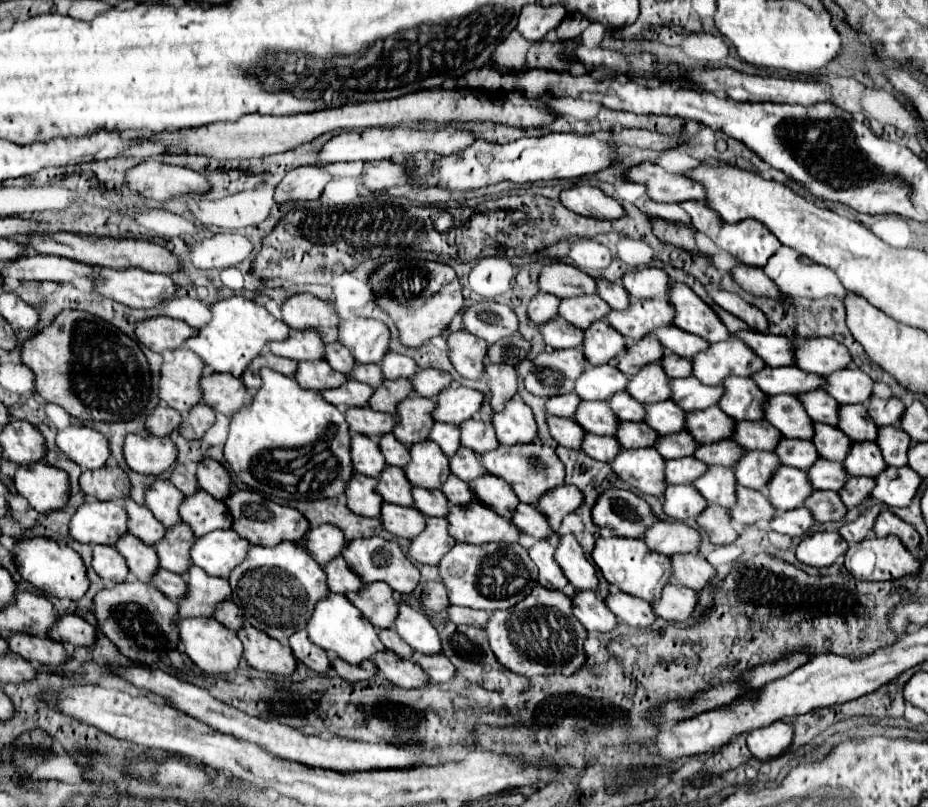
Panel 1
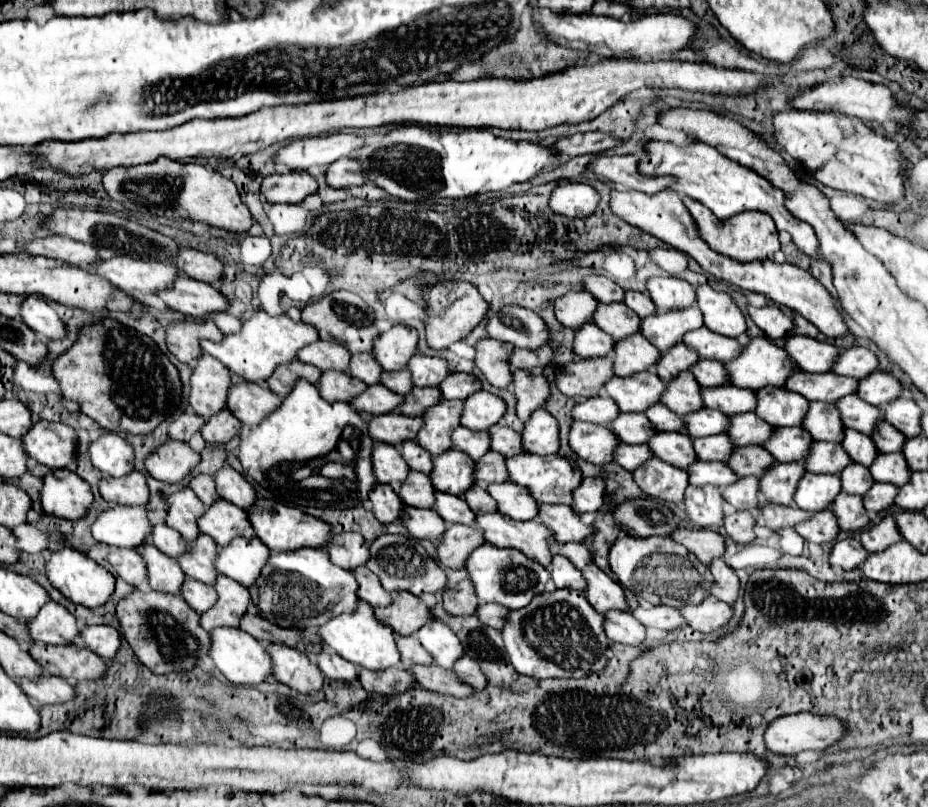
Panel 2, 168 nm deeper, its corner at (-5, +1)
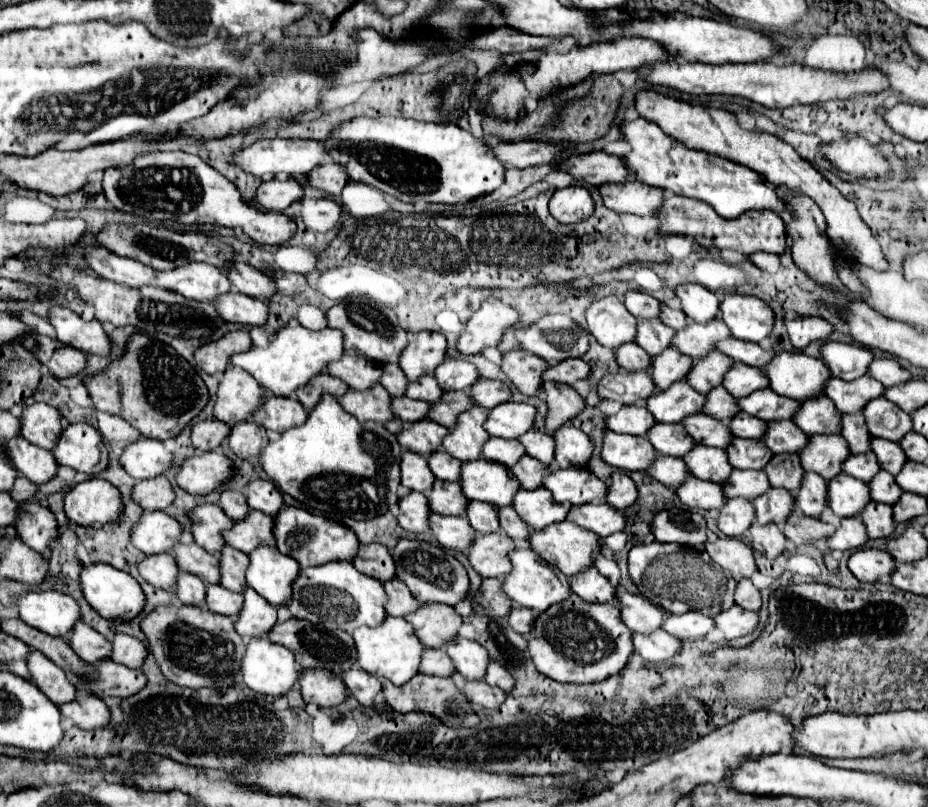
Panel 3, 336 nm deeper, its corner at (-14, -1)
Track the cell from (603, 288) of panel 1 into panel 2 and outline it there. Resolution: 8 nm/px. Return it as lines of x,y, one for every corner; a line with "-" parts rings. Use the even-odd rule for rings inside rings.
631,290
625,292
625,304
631,310
635,310
641,318
647,318
647,316
651,316
651,314
657,312
655,302
651,302
651,298
645,296
645,294
641,294
641,292
631,292

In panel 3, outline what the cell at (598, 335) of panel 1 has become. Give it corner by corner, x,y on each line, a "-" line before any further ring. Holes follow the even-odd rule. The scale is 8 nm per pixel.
666,348
662,350
662,354
650,360
648,372
656,390
664,390
668,388
668,384
682,380
690,366
692,366
692,358
676,352
676,348

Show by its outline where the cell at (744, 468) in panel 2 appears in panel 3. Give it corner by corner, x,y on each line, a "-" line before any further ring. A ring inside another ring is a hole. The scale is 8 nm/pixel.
774,454
770,458
770,462
762,468
768,476
770,486
780,486
792,492
792,488
796,488
796,484
800,484
800,472
804,472
800,468
800,462
796,460
796,454

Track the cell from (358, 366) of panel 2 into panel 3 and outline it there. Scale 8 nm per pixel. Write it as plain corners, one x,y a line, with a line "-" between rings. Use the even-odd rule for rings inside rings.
384,364
380,384
390,392
390,396
404,396
404,388
408,384
408,378
400,370
398,364

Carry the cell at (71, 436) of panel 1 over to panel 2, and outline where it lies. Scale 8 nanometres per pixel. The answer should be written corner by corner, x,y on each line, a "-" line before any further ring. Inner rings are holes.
107,432
89,444
89,458
101,472
121,478
133,470
135,452
133,446
127,444
127,440
123,440
119,434

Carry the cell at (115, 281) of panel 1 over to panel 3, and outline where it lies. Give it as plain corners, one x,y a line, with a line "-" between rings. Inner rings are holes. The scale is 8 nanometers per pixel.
226,292
214,300
216,312
226,322
262,326
268,316
268,306
252,296
242,296
240,292

